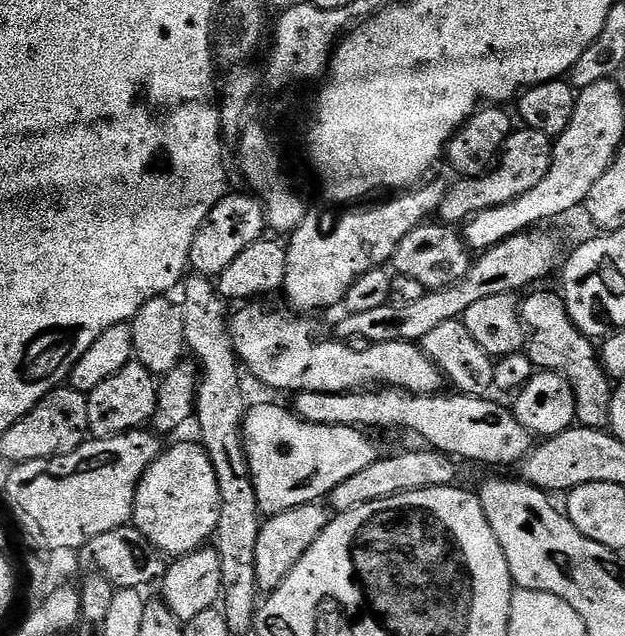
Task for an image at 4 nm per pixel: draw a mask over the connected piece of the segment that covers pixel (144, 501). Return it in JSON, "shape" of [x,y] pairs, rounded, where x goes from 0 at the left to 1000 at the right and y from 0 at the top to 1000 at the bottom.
{"shape":[[[318,693],[288,695],[283,701],[258,706],[254,717],[234,736],[227,755],[221,761],[221,774],[211,800],[211,821],[219,833],[256,863],[258,871],[277,879],[290,877],[322,863],[326,852],[346,838],[349,811],[352,810],[352,781],[349,780],[349,748],[342,748],[342,730],[336,730],[336,717]]]}

